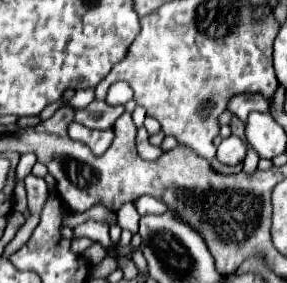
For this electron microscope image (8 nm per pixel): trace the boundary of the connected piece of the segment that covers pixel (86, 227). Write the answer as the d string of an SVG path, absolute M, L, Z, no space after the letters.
M85 221L77 226L77 239L79 237L91 237L95 241L99 241L103 247L109 247L111 241L109 241L109 225L105 221Z

